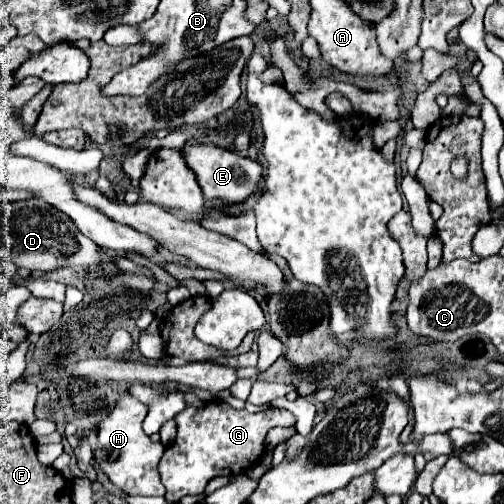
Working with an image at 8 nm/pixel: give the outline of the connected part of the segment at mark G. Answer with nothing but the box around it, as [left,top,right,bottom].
[160,402,296,502]

